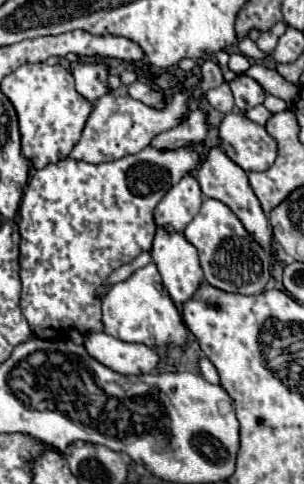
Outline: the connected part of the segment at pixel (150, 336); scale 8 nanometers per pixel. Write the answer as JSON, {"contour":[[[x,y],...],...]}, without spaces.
{"contour":[[[148,263],[146,267],[138,269],[126,281],[116,283],[106,293],[106,297],[102,299],[102,321],[104,321],[104,333],[118,337],[120,341],[142,343],[146,347],[160,347],[160,345],[182,347],[186,345],[190,333],[182,321],[180,311],[170,299],[170,293],[166,293],[166,287],[162,285],[162,277],[154,263]]]}

